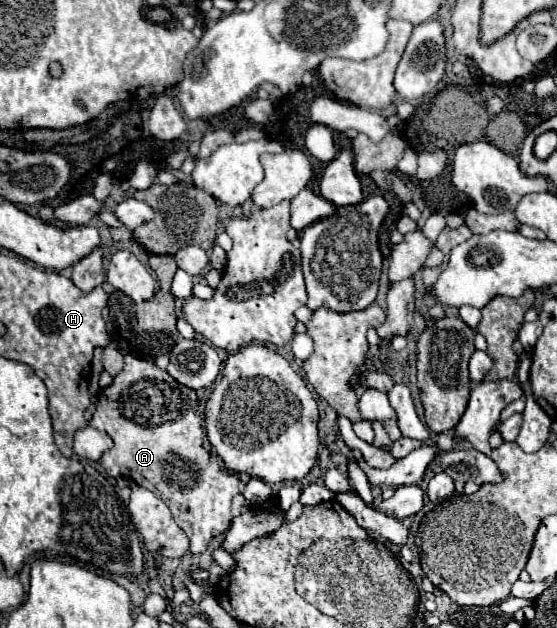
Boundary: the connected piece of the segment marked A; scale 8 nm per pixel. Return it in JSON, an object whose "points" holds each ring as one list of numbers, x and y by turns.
{"points":[[125,355,123,371,105,387,99,395,97,408,89,425,105,431,113,439,113,449,109,449,101,463,111,477,127,477,137,485,147,485,165,505,171,509,177,525,187,533,191,541,191,553,205,553,217,537,221,537,233,521,231,501,235,495,245,491,245,483,231,471,227,471,221,461,203,447,203,413,199,411,197,393,181,383,177,383,167,371,155,367,151,361]]}

